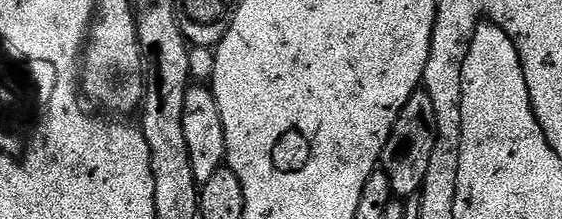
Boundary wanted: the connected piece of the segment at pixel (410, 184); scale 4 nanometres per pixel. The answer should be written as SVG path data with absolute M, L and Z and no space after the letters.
M419 90L408 98L404 110L396 118L396 126L382 151L381 171L388 174L395 197L407 198L421 193L422 183L426 180L428 166L432 162L434 147L438 141L438 111L430 93Z

